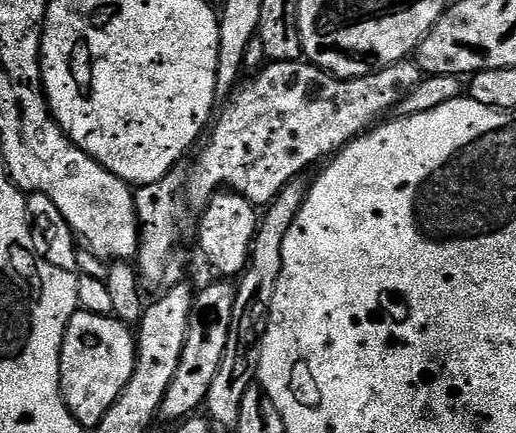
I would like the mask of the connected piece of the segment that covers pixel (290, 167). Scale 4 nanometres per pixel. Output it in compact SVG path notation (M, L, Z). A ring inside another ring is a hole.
M309 61L267 62L258 73L255 79L247 78L230 96L223 106L227 107L223 109L222 116L221 111L217 116L218 124L217 119L213 124L214 132L213 127L209 132L210 140L209 135L205 140L207 143L202 156L190 168L179 165L160 181L139 186L134 191L134 204L140 228L136 270L140 276L141 286L147 292L165 293L183 282L182 274L185 273L186 262L190 259L189 253L186 252L186 242L189 239L191 242L192 232L196 227L196 212L205 211L206 204L213 195L225 189L244 196L249 203L269 205L278 196L280 189L288 185L288 181L306 173L302 171L308 170L317 159L329 160L353 139L365 135L375 124L385 120L391 114L389 111L393 107L394 110L401 108L402 102L413 93L418 82L424 77L423 71L414 61L393 63L376 73L355 79L337 79L335 75L321 71Z

